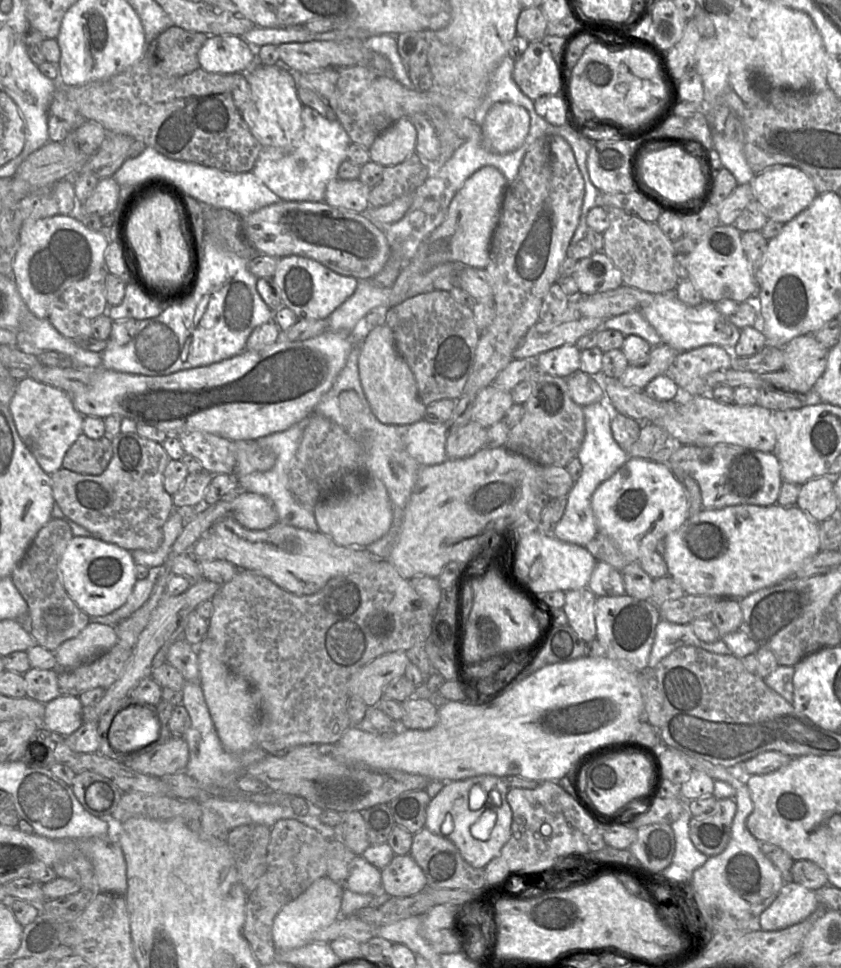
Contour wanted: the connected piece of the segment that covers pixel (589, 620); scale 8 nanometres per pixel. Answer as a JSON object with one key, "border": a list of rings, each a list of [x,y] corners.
{"border":[[[588,588],[566,591],[563,610],[568,625],[585,642],[596,638],[595,603],[597,596]]]}

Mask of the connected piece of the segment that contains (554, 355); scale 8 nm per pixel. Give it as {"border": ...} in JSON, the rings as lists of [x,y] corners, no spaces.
{"border":[[[576,345],[561,347],[541,353],[536,363],[551,376],[568,378],[580,370],[581,351]]]}

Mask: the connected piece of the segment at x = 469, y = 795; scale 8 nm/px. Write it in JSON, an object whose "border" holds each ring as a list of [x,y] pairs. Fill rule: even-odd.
{"border":[[[480,775],[465,780],[446,782],[444,788],[426,809],[425,828],[455,844],[463,859],[475,868],[484,868],[495,858],[511,837],[512,809],[507,801],[510,790],[506,777]]]}

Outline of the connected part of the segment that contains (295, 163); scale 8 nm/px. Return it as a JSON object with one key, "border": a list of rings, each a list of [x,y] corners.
{"border":[[[308,106],[302,107],[301,120],[302,129],[291,147],[263,148],[251,172],[283,201],[322,202],[328,182],[337,178],[340,164],[347,160],[351,140],[339,121],[328,120]]]}

